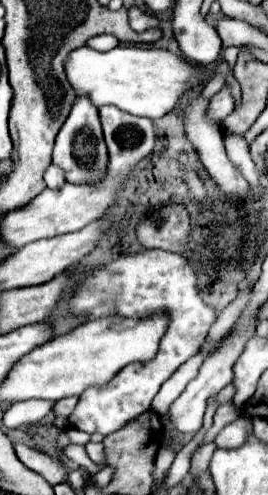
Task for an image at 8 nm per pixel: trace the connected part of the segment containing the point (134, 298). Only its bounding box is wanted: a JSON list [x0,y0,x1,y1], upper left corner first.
[67,250,217,436]

